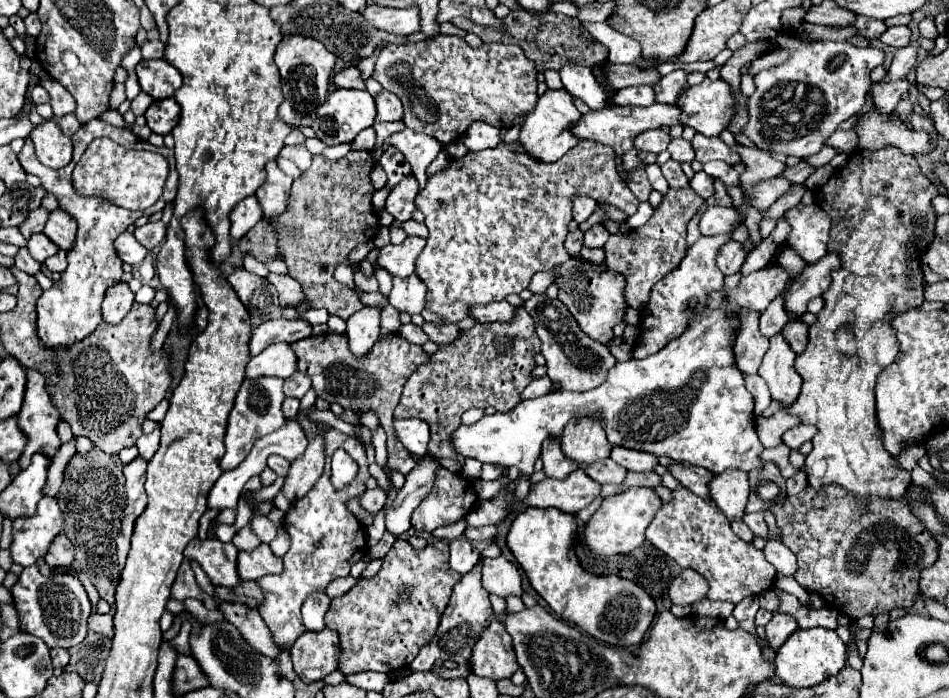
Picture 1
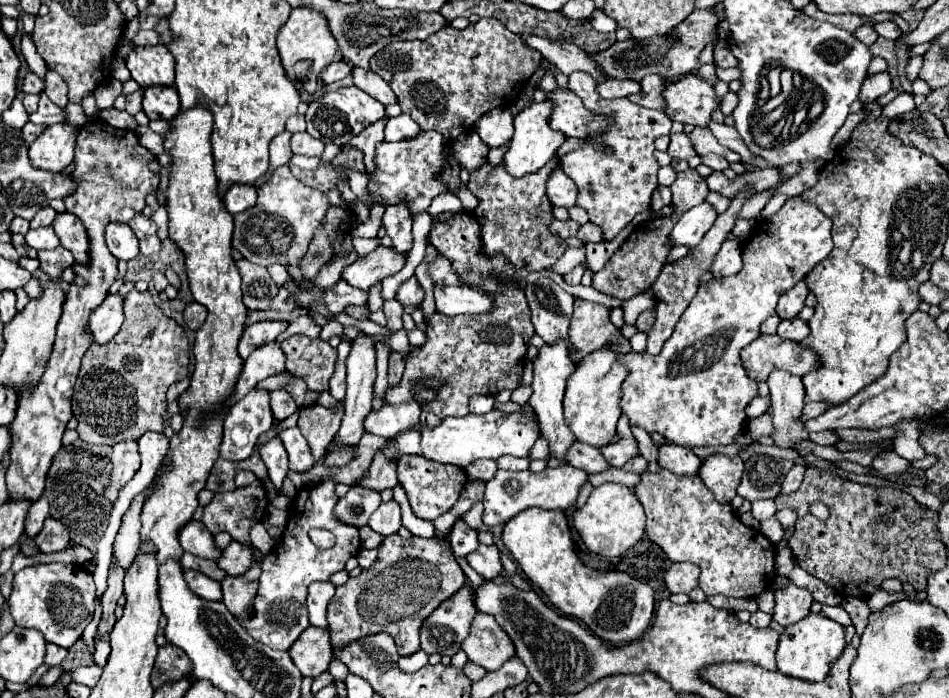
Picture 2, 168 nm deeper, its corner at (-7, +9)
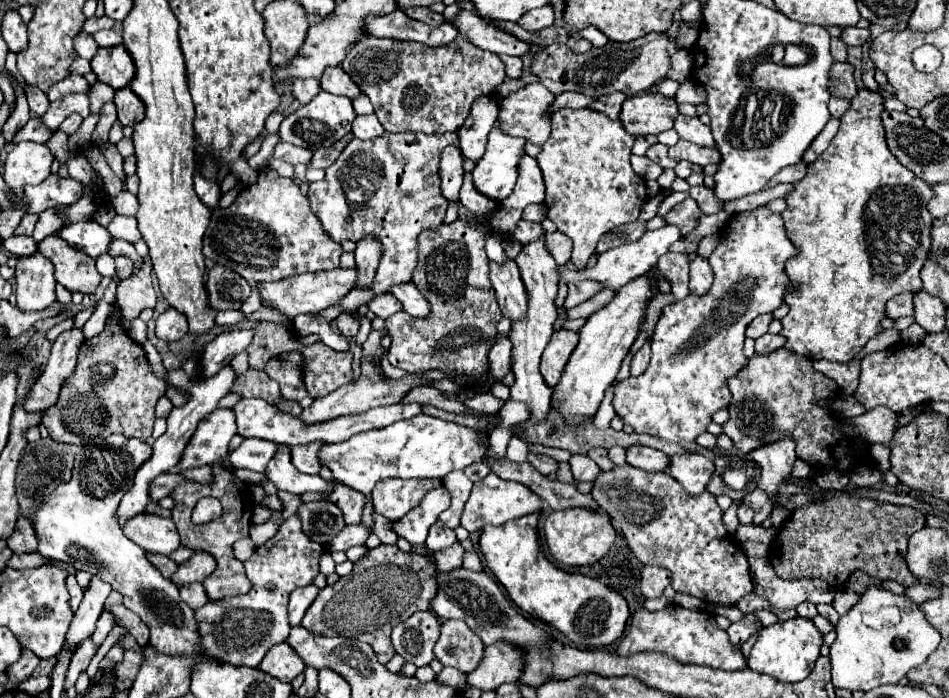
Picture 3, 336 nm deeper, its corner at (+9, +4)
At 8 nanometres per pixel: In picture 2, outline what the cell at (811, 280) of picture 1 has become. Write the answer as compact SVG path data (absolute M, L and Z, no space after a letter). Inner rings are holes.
M802 278L796 286L792 286L788 292L784 292L784 296L780 296L778 300L778 308L776 314L786 320L786 318L796 318L798 312L804 308L804 300L810 294L810 288L806 284L806 278Z

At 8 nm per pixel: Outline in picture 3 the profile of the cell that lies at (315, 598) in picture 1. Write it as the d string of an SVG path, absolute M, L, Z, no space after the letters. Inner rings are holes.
M308 585L308 587L300 587L296 591L292 591L290 595L290 605L288 605L288 613L290 613L290 625L300 625L306 609L312 605L312 601L318 595L318 587L316 585Z

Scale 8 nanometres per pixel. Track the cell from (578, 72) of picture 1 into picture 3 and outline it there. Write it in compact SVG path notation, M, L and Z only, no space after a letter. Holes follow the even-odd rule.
M564 109L552 115L552 131L548 141L542 145L540 155L536 157L546 185L546 217L556 223L558 231L572 239L572 257L570 263L576 269L584 269L588 257L594 253L598 239L610 229L632 223L638 219L642 205L648 199L648 191L644 179L632 171L630 165L630 149L634 137L624 133L624 127L618 121L608 121L608 117L600 117L600 113L592 113L590 109Z

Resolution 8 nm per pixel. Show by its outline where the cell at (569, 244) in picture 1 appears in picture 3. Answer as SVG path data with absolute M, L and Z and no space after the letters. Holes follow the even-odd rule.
M520 221L518 227L514 229L514 237L526 245L528 241L534 241L536 237L540 237L540 233L544 233L542 225L540 223L530 223L530 221Z

